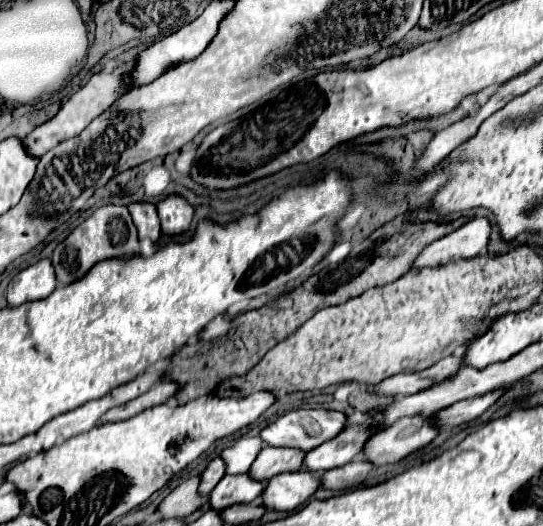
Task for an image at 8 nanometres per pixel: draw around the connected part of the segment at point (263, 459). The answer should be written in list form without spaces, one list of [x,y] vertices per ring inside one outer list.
[[[265,446],[259,452],[259,458],[255,460],[255,466],[251,466],[251,476],[253,478],[263,478],[263,480],[271,480],[277,474],[283,472],[295,472],[303,468],[303,450],[295,450],[295,448],[273,448],[273,446]]]

